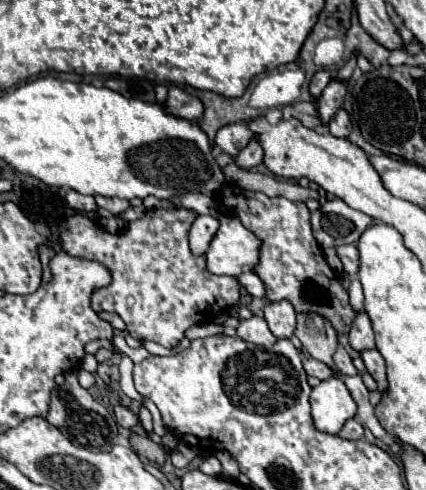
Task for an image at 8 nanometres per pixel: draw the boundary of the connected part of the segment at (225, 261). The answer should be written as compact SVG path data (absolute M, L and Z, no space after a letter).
M224 212L220 216L220 230L216 232L208 252L206 264L212 274L240 276L250 272L260 262L260 240L240 224L236 214Z

